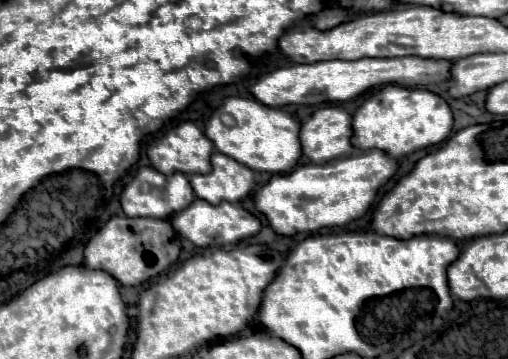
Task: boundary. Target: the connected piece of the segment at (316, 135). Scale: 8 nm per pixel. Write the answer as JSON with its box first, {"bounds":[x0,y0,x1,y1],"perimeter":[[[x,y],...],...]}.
{"bounds":[300,106,354,164],"perimeter":[[[338,106],[318,108],[300,126],[302,154],[314,164],[324,164],[334,158],[344,158],[354,152],[350,144],[352,116]]]}

